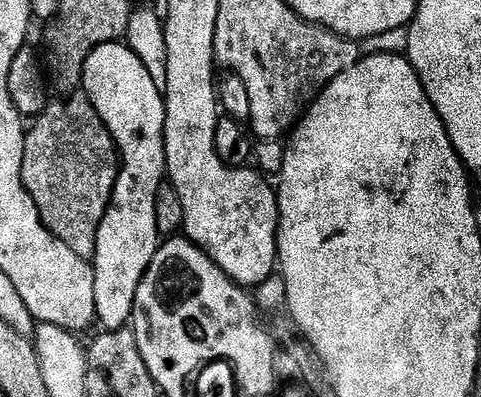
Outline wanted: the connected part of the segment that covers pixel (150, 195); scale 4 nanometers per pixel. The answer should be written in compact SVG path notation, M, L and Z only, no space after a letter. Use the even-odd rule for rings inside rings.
M123 41L102 43L89 53L81 91L91 100L101 121L105 121L121 156L119 176L111 194L111 204L97 233L93 260L98 326L109 331L121 331L132 322L137 289L161 242L155 202L157 189L167 174L163 140L167 104L164 92L154 84L137 53Z

